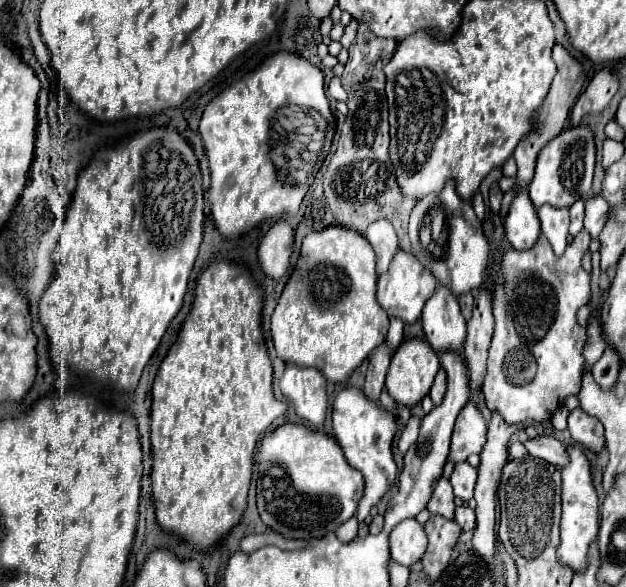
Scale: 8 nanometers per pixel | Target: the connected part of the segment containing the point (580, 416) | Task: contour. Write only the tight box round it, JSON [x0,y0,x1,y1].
[568,407,606,451]

